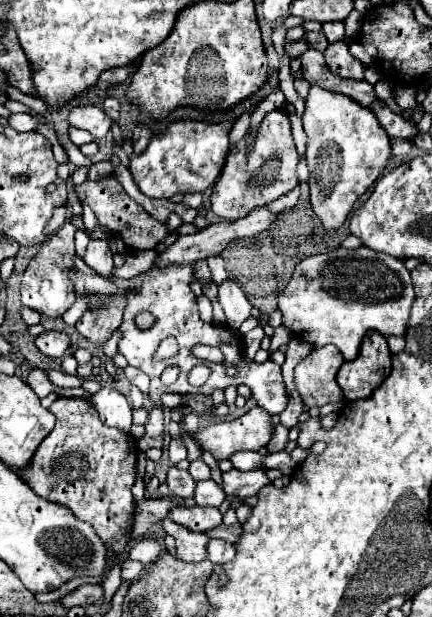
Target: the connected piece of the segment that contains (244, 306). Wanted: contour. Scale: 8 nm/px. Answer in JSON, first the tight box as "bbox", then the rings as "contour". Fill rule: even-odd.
{"bbox":[217,280,251,328],"contour":[[[225,280],[223,284],[219,284],[217,298],[219,298],[219,304],[223,306],[223,312],[227,316],[227,324],[231,328],[239,328],[241,322],[251,316],[249,300],[233,280]]]}

